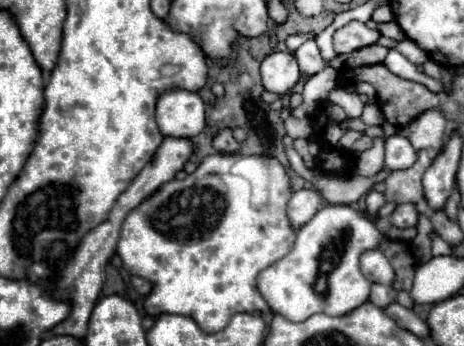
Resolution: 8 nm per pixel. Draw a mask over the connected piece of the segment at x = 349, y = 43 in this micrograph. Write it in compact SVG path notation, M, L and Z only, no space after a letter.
M351 20L349 24L335 30L333 48L337 54L353 52L353 50L365 48L369 44L375 44L380 36L381 34L377 29L371 30L371 28L367 28L367 24Z

